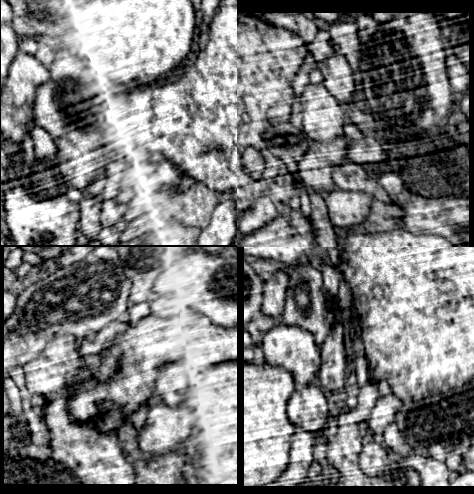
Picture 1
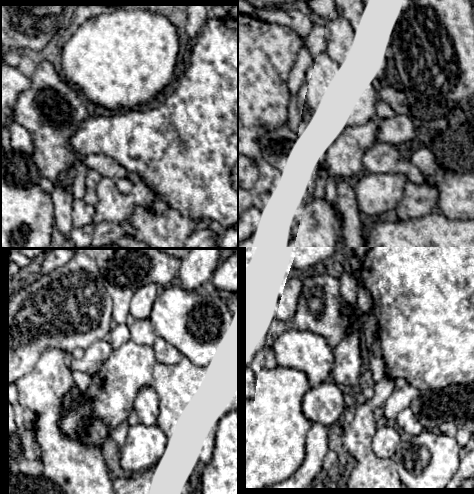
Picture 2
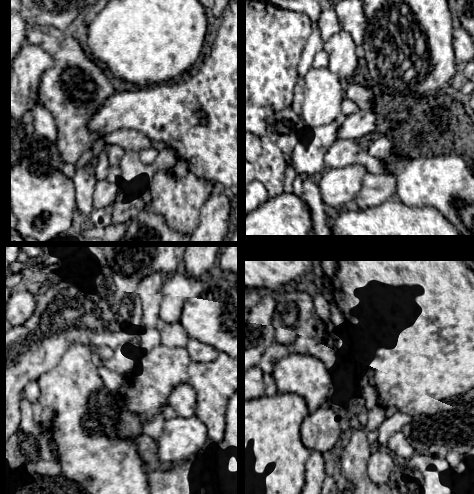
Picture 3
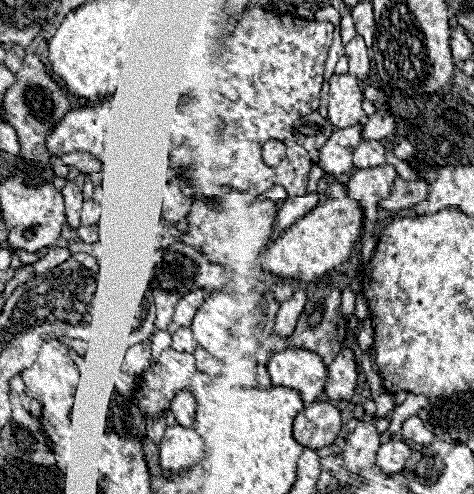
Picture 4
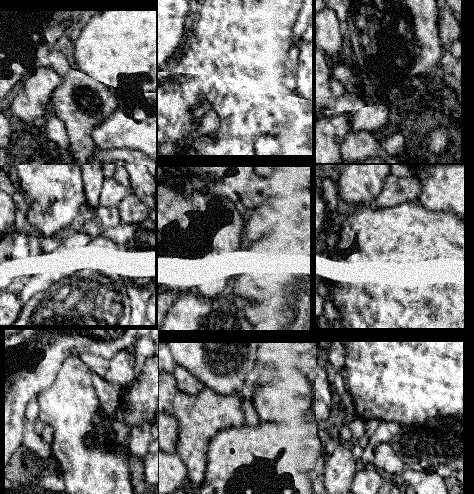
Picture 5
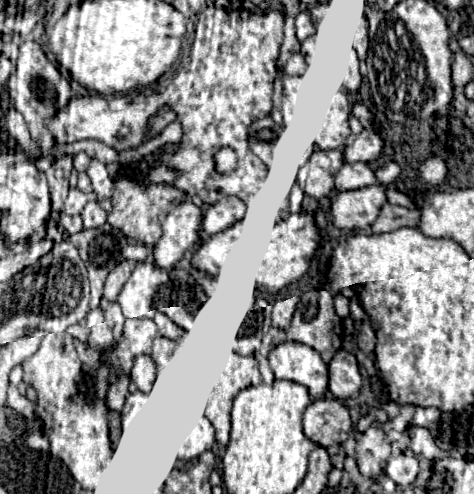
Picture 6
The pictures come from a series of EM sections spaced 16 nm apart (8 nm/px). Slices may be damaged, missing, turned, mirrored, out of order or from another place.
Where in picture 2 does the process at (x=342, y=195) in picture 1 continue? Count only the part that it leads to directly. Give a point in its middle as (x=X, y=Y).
(x=377, y=193)

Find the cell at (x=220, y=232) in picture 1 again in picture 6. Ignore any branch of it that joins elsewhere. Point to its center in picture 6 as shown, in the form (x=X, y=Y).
(x=181, y=229)

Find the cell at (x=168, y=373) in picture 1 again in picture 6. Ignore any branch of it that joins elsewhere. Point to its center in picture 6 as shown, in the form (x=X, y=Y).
(x=143, y=372)

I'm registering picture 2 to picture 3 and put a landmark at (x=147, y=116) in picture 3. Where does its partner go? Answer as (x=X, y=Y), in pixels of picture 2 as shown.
(x=120, y=143)

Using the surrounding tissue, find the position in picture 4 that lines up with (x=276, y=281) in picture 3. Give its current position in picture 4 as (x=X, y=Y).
(x=311, y=274)

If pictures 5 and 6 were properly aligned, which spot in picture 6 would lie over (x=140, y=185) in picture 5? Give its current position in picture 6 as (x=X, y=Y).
(x=100, y=190)

